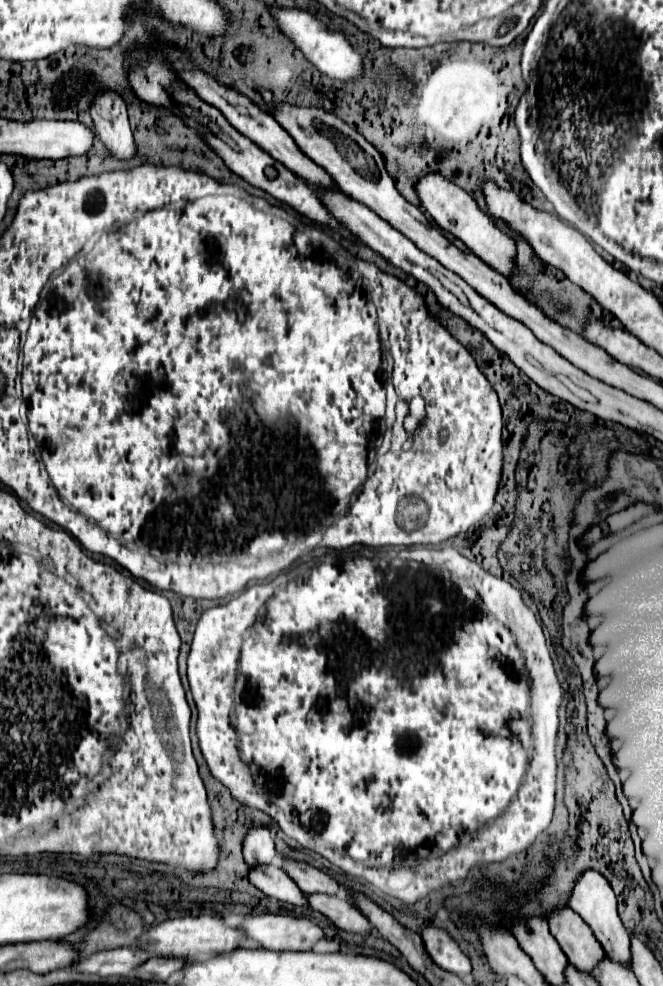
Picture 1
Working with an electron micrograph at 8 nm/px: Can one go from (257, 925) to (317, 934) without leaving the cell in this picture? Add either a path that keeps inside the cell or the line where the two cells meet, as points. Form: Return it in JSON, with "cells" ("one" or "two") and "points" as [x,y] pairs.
{"cells":"one","points":[[287,933]]}

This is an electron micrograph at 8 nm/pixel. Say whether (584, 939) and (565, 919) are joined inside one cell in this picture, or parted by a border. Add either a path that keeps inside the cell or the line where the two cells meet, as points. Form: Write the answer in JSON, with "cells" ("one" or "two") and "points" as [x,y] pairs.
{"cells":"one","points":[[569,934]]}

